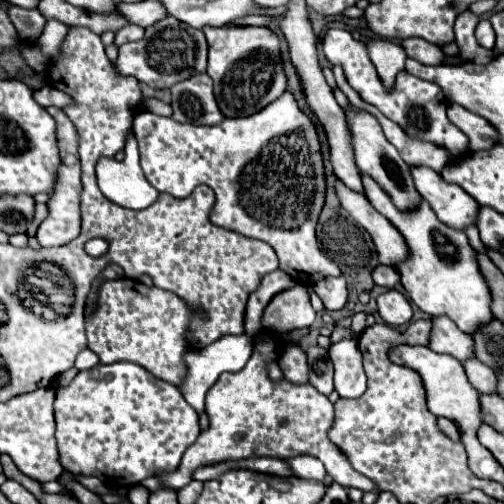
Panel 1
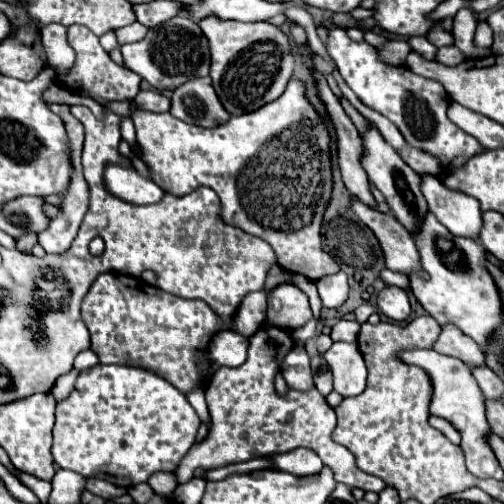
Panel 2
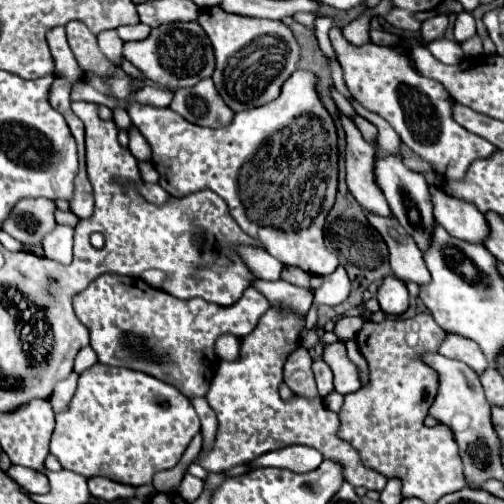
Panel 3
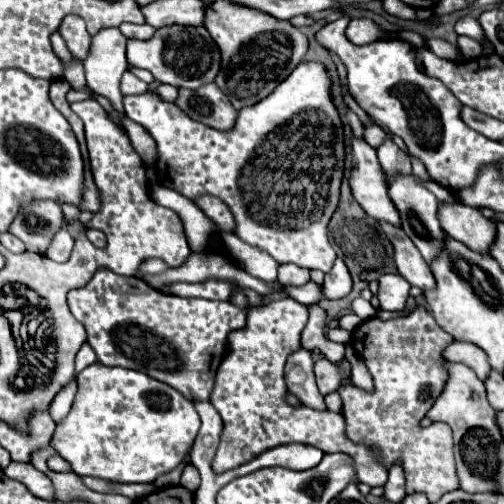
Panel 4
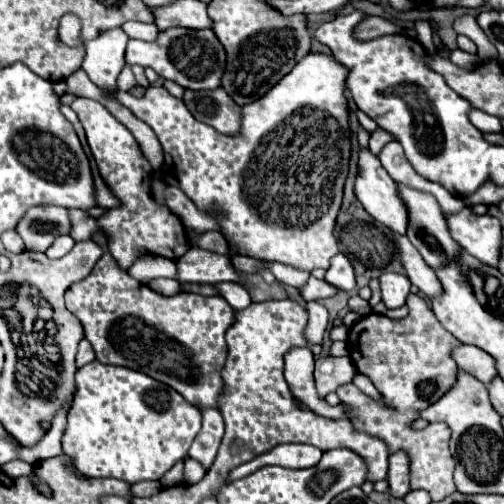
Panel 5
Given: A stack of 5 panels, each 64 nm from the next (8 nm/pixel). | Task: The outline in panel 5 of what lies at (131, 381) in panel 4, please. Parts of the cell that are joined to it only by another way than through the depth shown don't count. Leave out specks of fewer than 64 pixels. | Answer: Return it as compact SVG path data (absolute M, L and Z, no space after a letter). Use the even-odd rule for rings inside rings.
M94 360L76 372L76 386L78 390L68 410L68 424L62 436L62 450L72 456L76 470L84 476L120 478L132 484L140 480L160 480L176 460L182 460L188 454L194 436L200 432L202 414L196 406L188 404L174 388L168 388L136 370L106 366Z

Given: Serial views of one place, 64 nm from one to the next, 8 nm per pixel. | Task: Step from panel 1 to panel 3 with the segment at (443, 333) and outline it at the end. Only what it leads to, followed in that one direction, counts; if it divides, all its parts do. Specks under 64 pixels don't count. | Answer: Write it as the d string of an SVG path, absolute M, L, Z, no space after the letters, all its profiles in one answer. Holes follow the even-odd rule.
M448 334L446 340L442 342L442 346L438 348L438 354L446 356L446 358L456 358L456 360L468 364L476 374L480 374L488 368L488 360L482 354L482 350L464 336Z

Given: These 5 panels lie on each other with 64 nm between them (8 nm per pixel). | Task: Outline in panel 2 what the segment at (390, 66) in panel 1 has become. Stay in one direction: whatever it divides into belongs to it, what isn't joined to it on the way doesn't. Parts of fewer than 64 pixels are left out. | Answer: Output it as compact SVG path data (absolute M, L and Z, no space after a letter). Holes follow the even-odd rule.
M396 40L396 42L388 42L386 46L378 48L378 52L388 64L394 64L394 66L403 65L410 52L410 44L406 40Z

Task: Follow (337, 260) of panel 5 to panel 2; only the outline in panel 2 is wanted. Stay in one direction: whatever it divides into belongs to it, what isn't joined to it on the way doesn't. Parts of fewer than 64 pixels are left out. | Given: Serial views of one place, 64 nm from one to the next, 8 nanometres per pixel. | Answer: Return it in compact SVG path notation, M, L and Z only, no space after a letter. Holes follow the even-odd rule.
M340 270L332 276L324 276L316 282L320 300L326 308L340 308L348 298L348 278Z

